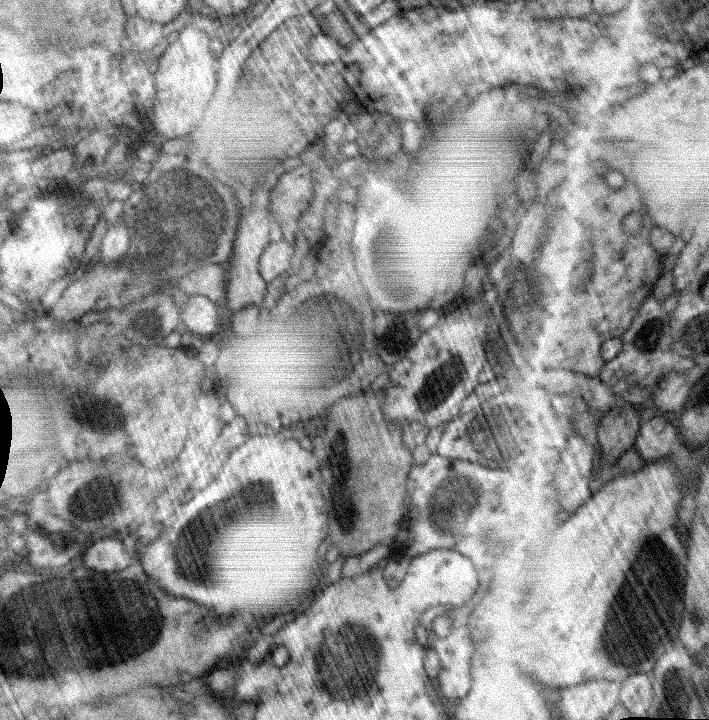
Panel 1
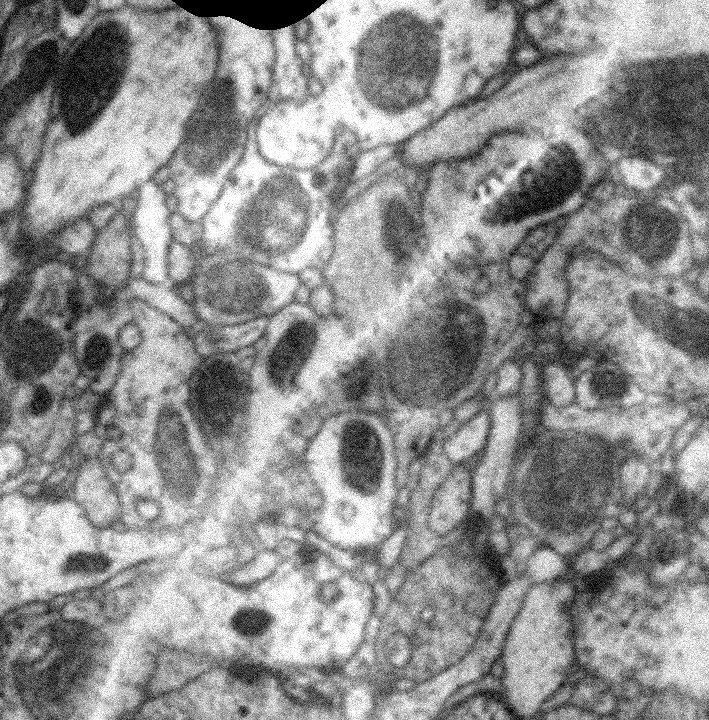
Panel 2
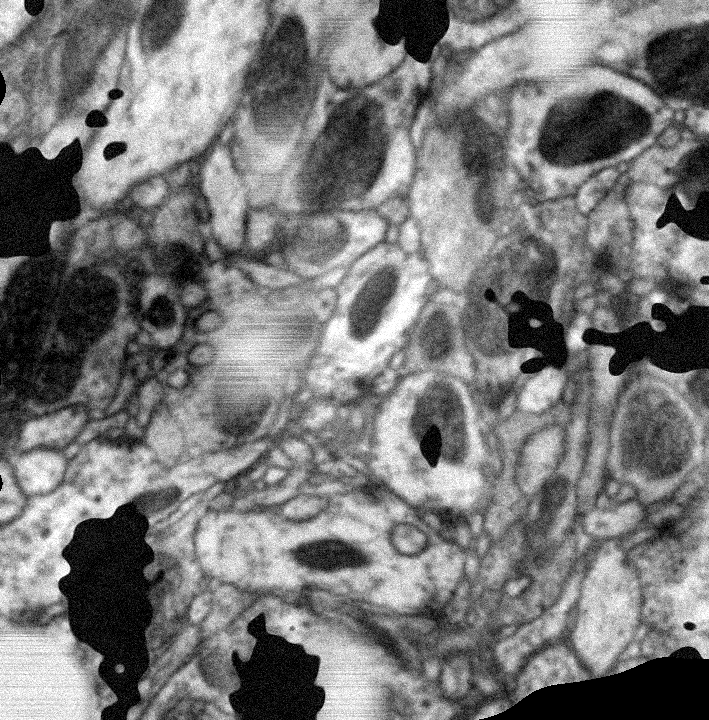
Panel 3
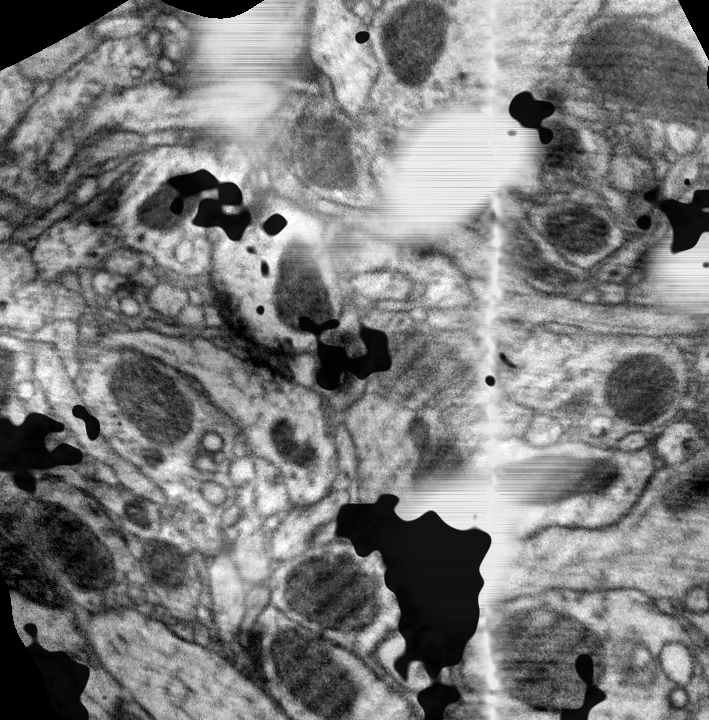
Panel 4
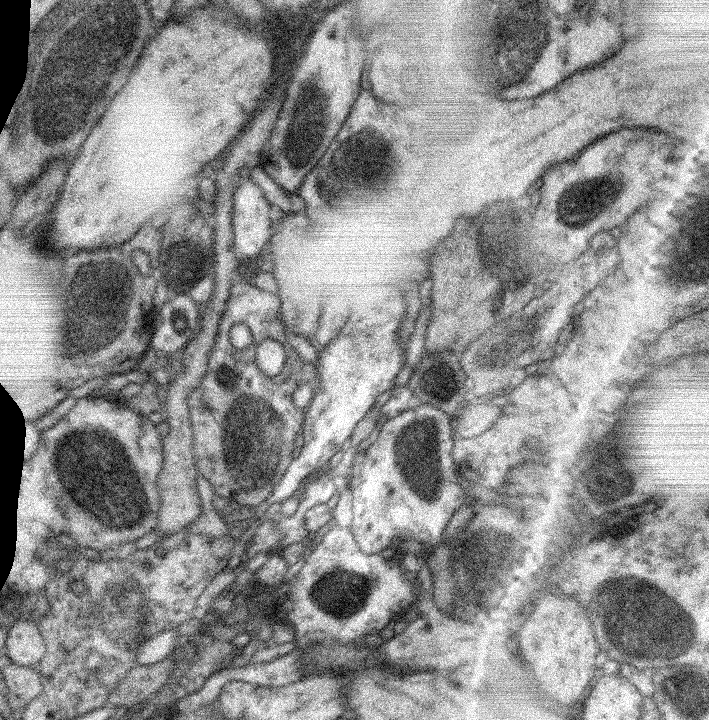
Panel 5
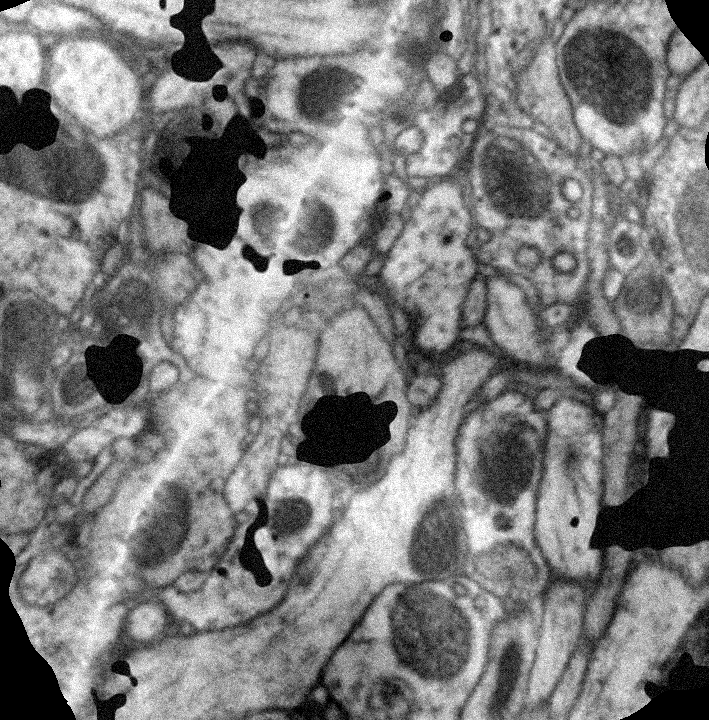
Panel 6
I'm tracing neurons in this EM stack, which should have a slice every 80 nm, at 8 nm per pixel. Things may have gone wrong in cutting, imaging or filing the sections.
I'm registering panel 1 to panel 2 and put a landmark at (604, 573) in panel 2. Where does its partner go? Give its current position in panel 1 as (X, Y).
(143, 145)

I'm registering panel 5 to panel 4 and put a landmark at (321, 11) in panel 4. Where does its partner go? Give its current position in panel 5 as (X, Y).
(560, 677)

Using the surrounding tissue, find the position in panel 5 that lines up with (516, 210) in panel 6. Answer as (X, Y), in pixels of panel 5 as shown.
(262, 416)

